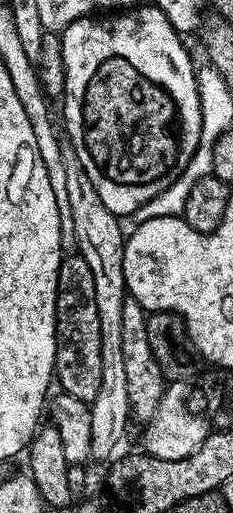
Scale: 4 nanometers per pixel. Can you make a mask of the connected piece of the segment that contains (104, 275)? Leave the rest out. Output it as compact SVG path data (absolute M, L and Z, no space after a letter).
M68 142L62 143L61 157L63 174L67 174L67 204L71 206L71 222L75 222L73 243L76 251L87 262L87 267L91 269L95 282L95 306L99 309L103 378L99 382L99 394L95 394L89 404L92 459L108 461L114 455L112 452L120 446L121 439L129 428L129 420L131 421L127 369L123 363L123 302L127 299L123 278L123 254L127 236L124 231L121 233L122 221L111 210L107 210L107 206L103 206L103 198L99 198L95 186L91 186L91 178L87 178L87 170L83 170L79 154L75 154Z

